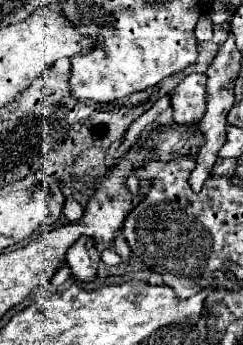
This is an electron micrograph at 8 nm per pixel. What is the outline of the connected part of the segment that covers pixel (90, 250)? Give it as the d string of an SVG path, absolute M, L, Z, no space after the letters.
M79 238L65 254L65 260L79 280L93 280L97 274L97 264L101 262L101 254L97 248L93 248L93 240Z

